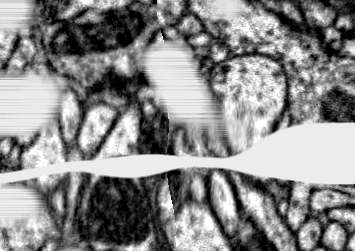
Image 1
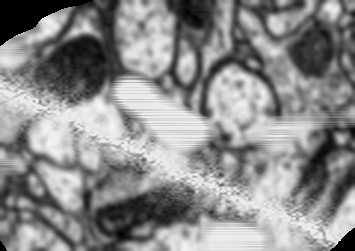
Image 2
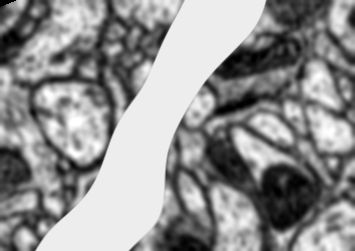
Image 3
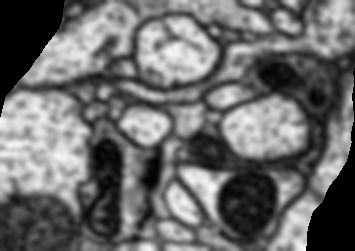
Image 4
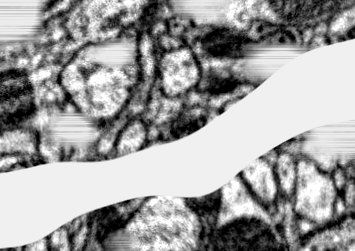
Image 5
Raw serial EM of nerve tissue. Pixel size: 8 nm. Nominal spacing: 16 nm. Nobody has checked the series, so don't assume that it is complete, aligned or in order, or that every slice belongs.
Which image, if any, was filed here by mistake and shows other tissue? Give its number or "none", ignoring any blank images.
none

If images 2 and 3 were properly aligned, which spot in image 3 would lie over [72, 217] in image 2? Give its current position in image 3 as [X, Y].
[319, 56]

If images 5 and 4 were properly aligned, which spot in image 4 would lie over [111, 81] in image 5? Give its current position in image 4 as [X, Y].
[172, 63]

